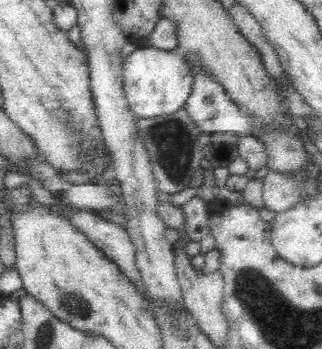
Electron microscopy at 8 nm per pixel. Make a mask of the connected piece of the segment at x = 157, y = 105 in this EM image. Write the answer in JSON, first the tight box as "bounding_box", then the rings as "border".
{"bounding_box":[122,46,193,118],"border":[[[137,46],[125,58],[122,66],[124,98],[131,112],[139,118],[171,115],[184,108],[193,88],[193,73],[189,63],[180,52]]]}

